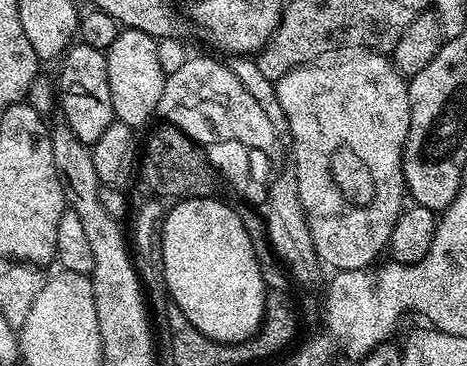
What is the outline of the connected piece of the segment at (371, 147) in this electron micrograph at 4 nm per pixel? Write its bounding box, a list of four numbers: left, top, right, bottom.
[275,52,409,271]

